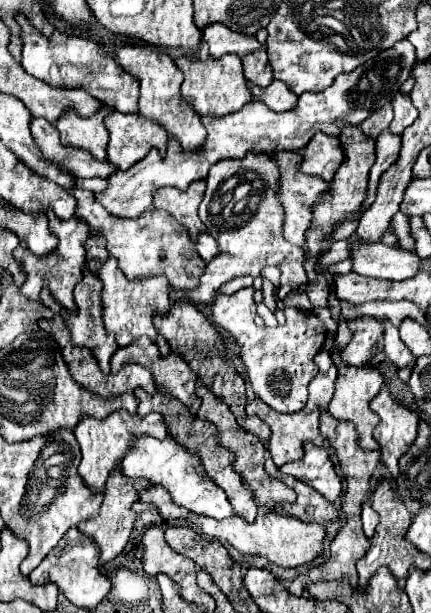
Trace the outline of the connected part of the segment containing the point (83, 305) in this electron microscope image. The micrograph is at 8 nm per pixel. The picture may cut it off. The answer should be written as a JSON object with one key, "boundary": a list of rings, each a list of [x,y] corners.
{"boundary":[[[83,272],[83,280],[77,284],[75,288],[75,302],[77,302],[77,312],[69,312],[65,310],[53,296],[51,292],[45,288],[41,292],[41,302],[45,306],[49,306],[55,314],[61,314],[63,320],[67,320],[67,328],[71,328],[71,338],[75,340],[75,344],[81,344],[85,348],[91,348],[95,352],[95,358],[99,360],[99,368],[103,368],[103,372],[109,372],[109,360],[115,354],[115,350],[119,348],[115,342],[113,334],[107,334],[103,328],[103,306],[101,306],[101,284],[99,280],[95,280],[95,276],[91,276],[91,272]]]}

